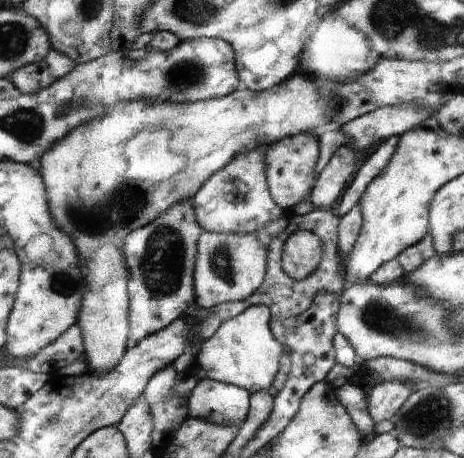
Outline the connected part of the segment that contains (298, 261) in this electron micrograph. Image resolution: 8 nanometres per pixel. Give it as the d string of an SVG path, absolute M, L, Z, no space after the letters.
M313 231L291 234L282 252L283 271L293 280L311 277L323 259L323 241Z

